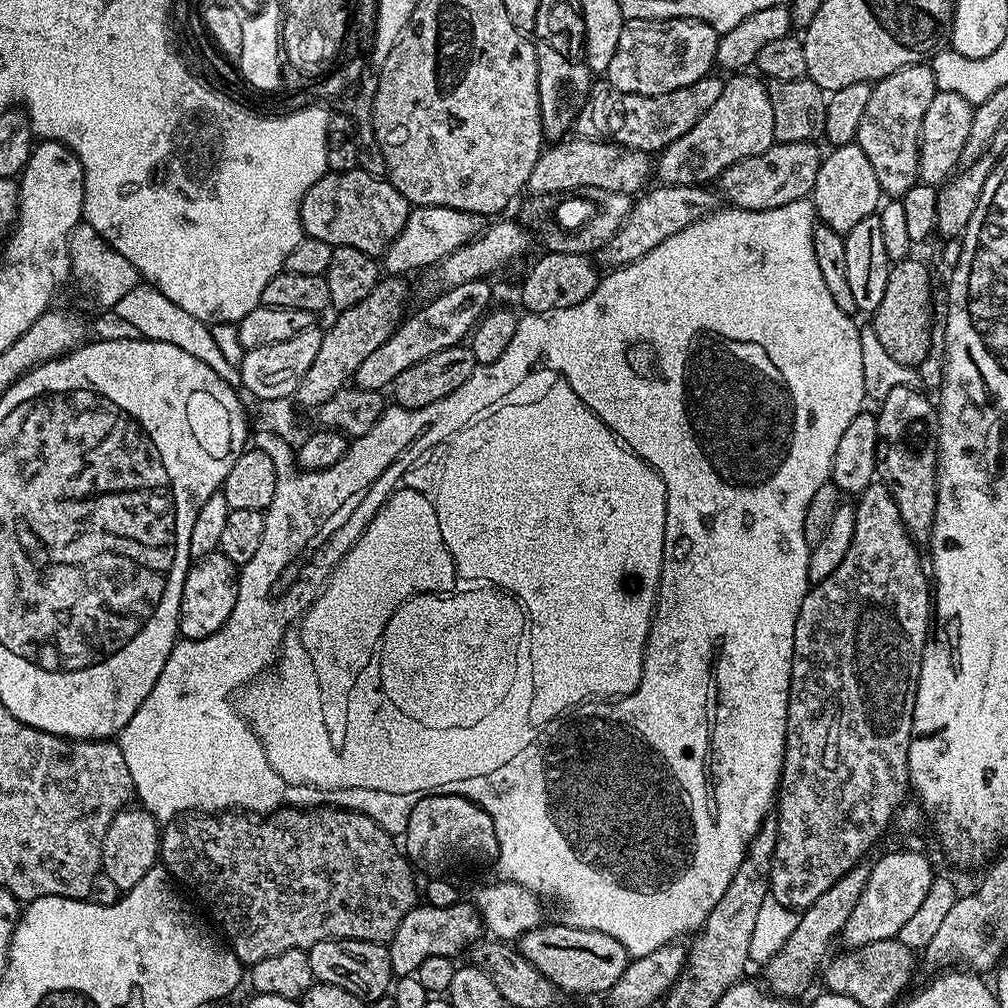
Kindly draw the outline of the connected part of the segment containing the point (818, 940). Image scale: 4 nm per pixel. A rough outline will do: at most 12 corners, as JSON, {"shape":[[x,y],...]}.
{"shape":[[861,862],[803,909],[771,987],[789,998],[817,979],[871,867]]}

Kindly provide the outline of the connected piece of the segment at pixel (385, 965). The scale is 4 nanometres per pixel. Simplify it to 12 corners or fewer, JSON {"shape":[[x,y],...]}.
{"shape":[[327,940],[307,949],[313,981],[365,1002],[394,977],[374,940]]}

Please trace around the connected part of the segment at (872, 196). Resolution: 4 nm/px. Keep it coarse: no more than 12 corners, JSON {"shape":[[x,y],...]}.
{"shape":[[859,144],[821,159],[810,201],[843,234],[881,207]]}

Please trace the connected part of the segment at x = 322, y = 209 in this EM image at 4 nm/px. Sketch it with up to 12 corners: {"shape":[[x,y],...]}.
{"shape":[[328,172],[300,227],[333,246],[381,251],[410,211],[387,179]]}

